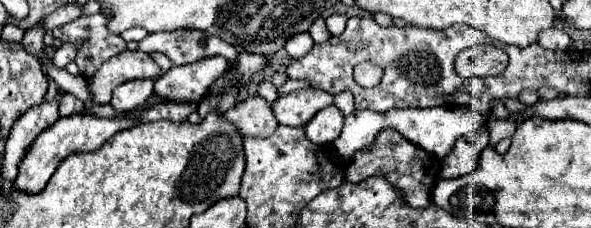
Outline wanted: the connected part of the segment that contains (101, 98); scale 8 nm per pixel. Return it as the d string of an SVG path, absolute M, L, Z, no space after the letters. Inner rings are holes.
M121 52L111 60L103 62L93 78L89 78L89 92L93 94L95 104L109 104L111 92L115 86L137 80L137 78L151 78L155 80L161 74L159 66L147 56L145 52Z

